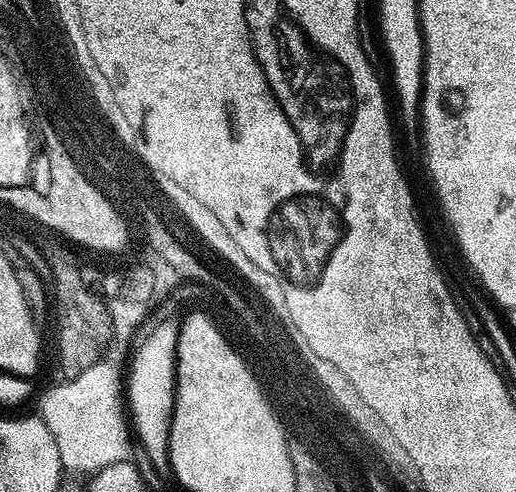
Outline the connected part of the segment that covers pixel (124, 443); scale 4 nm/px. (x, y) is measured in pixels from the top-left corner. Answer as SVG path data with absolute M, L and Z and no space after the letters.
M109 360L91 369L73 385L53 390L40 409L42 422L52 431L63 470L79 469L85 475L127 460L132 429L124 408L124 377Z

